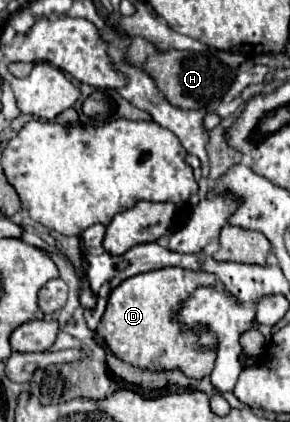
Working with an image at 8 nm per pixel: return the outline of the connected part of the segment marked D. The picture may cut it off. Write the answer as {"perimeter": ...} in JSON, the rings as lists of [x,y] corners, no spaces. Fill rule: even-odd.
{"perimeter":[[[160,268],[144,274],[136,274],[120,282],[108,298],[106,312],[98,324],[96,333],[106,340],[114,356],[144,370],[182,370],[190,378],[202,378],[212,372],[216,350],[198,350],[198,334],[182,334],[174,322],[170,322],[170,306],[178,298],[186,298],[194,286],[214,286],[216,276],[204,270],[186,268]]]}

